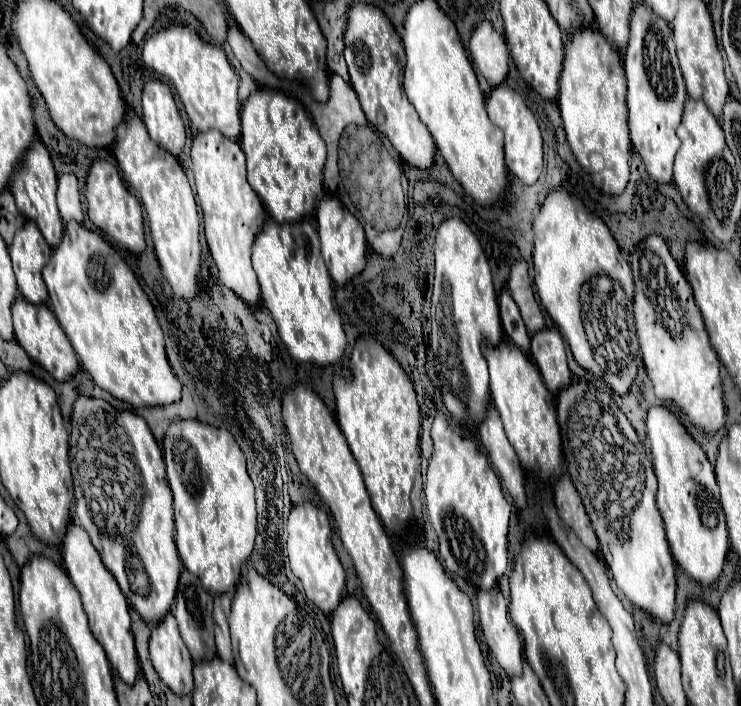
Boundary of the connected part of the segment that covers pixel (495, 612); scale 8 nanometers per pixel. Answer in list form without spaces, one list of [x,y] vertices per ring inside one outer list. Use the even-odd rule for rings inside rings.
[[[498,590],[478,592],[478,616],[484,640],[502,666],[502,670],[512,676],[522,670],[522,642],[510,622],[508,604]]]

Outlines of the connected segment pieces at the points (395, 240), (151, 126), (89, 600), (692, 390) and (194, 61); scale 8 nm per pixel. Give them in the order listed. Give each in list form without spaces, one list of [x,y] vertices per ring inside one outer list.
[[[398,226],[392,232],[380,232],[380,234],[373,228],[366,228],[365,234],[370,248],[374,248],[382,256],[394,256],[402,240],[402,226]]]
[[[160,80],[146,82],[142,108],[142,120],[148,128],[150,138],[170,154],[178,156],[184,148],[186,128],[170,86]]]
[[[70,524],[64,544],[62,544],[62,550],[64,550],[64,570],[68,572],[72,584],[78,588],[78,592],[82,596],[84,610],[88,614],[90,630],[92,630],[94,638],[106,650],[110,664],[118,670],[122,680],[126,684],[132,684],[138,674],[138,656],[136,656],[134,636],[132,636],[132,628],[130,628],[128,600],[124,598],[120,586],[116,586],[112,574],[108,574],[106,566],[100,562],[100,554],[92,546],[88,532],[84,528],[80,528],[78,524]]]
[[[632,258],[632,270],[636,280],[636,294],[634,294],[634,318],[636,318],[636,332],[640,342],[642,360],[646,366],[646,372],[654,384],[654,392],[658,398],[672,400],[678,404],[684,414],[706,432],[716,432],[724,426],[724,402],[722,402],[722,382],[720,382],[720,360],[716,352],[710,346],[708,332],[704,328],[702,316],[694,304],[692,288],[686,282],[682,270],[676,262],[670,262],[670,286],[678,294],[678,302],[686,312],[688,324],[684,326],[684,332],[674,338],[662,324],[662,316],[656,312],[652,302],[646,298],[642,284],[640,284],[640,264],[638,258]]]
[[[172,24],[172,26],[168,26],[168,28],[164,28],[160,34],[154,34],[154,36],[150,36],[148,40],[146,40],[146,44],[144,44],[144,50],[142,50],[142,60],[152,68],[152,70],[156,70],[158,74],[162,74],[162,76],[166,76],[172,84],[174,84],[174,88],[176,88],[176,92],[178,92],[178,96],[180,96],[180,100],[182,100],[182,104],[184,104],[184,110],[186,110],[186,114],[188,114],[188,118],[190,118],[190,122],[192,122],[192,130],[198,130],[198,132],[206,132],[206,130],[210,130],[210,128],[216,128],[216,130],[220,130],[226,138],[232,138],[232,140],[238,140],[238,136],[240,136],[240,100],[238,100],[238,74],[234,72],[234,68],[230,66],[230,62],[228,62],[228,58],[226,58],[226,54],[224,54],[224,50],[222,48],[218,48],[218,46],[212,46],[212,44],[208,44],[208,42],[204,42],[202,38],[200,38],[200,34],[196,32],[196,30],[192,30],[192,28],[186,28],[186,26],[182,26],[182,24]]]

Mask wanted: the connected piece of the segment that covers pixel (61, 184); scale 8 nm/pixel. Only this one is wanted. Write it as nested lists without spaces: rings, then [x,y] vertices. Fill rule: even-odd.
[[[62,174],[58,178],[58,210],[64,218],[82,222],[82,208],[80,208],[80,192],[78,192],[78,180],[74,174]]]

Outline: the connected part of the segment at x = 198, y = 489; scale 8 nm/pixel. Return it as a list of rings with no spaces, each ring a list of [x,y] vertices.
[[[172,420],[162,446],[174,494],[178,554],[186,570],[198,576],[208,592],[232,592],[256,538],[256,498],[246,472],[246,456],[228,430],[198,420]]]

